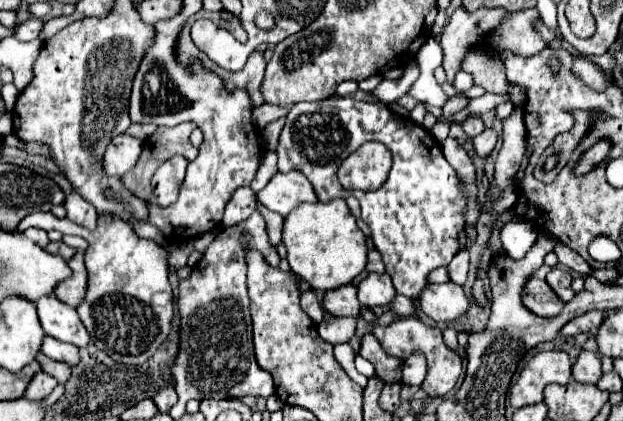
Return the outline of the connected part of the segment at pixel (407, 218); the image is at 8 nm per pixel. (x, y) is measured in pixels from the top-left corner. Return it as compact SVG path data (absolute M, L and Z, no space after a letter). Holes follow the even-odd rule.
M342 96L322 102L298 102L288 112L278 150L286 154L278 156L278 170L304 172L320 202L348 196L358 198L364 214L362 220L372 230L374 246L382 254L398 294L416 298L428 286L428 274L434 268L448 266L460 250L458 234L466 228L464 212L468 196L460 186L458 174L446 162L440 144L410 116L398 116L390 106L380 102L358 102ZM370 140L382 142L392 152L394 164L388 180L372 192L344 190L336 176L338 166L348 154Z

